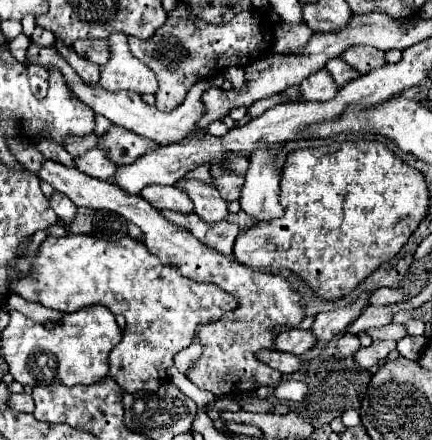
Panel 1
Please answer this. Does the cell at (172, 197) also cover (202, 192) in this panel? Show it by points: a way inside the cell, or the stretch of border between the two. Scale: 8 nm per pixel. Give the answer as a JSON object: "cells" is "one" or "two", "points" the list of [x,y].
{"cells":"two","points":[[175,186],[185,191],[185,193],[189,194],[192,204],[194,205],[194,212]]}

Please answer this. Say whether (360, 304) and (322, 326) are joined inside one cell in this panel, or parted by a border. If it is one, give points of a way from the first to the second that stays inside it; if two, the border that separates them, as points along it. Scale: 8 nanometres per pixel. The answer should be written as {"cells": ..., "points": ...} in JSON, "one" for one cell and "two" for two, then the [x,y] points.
{"cells":"one","points":[[340,316]]}

